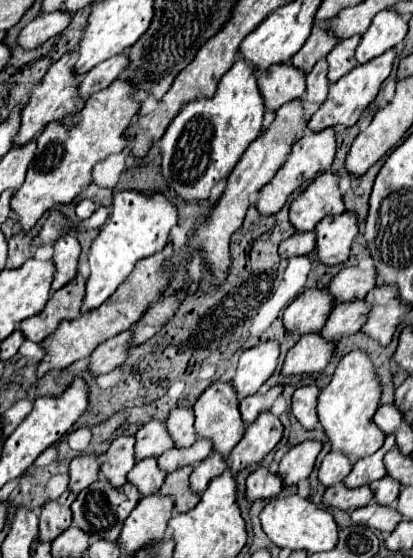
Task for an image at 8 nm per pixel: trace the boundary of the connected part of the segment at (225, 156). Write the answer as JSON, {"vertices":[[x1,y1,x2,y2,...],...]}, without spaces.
{"vertices":[[237,57,231,69,221,77,215,95,185,103,161,137,163,177,185,201,207,199,211,187,231,173,249,143,261,133,265,105,261,105,255,73,257,69,253,69,249,61]]}

